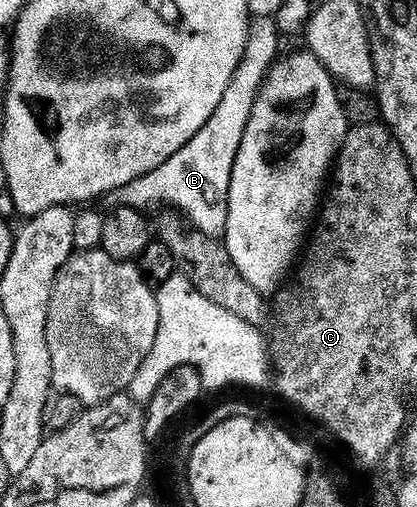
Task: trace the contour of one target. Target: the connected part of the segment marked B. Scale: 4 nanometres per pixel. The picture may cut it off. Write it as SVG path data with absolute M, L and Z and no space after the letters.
M273 17L257 19L250 27L244 56L208 124L204 124L204 128L200 128L200 132L196 132L196 136L192 136L192 140L188 140L188 144L184 144L184 148L180 148L172 160L160 164L160 168L148 172L148 176L107 194L105 205L108 204L110 208L131 206L133 210L143 212L150 212L153 206L169 208L192 224L197 233L221 239L228 224L233 166L248 128L248 120L252 120L252 108L256 108L258 94L271 68L279 61L278 41L280 35Z

